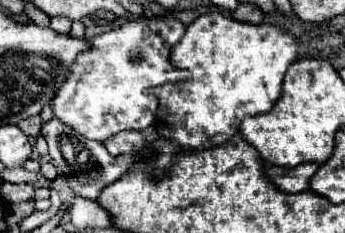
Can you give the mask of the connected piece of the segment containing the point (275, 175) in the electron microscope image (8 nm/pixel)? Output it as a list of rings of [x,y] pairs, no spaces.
[[[303,163],[293,169],[287,167],[275,167],[267,165],[267,175],[269,179],[285,193],[303,193],[309,189],[309,181],[319,169],[317,163]]]

